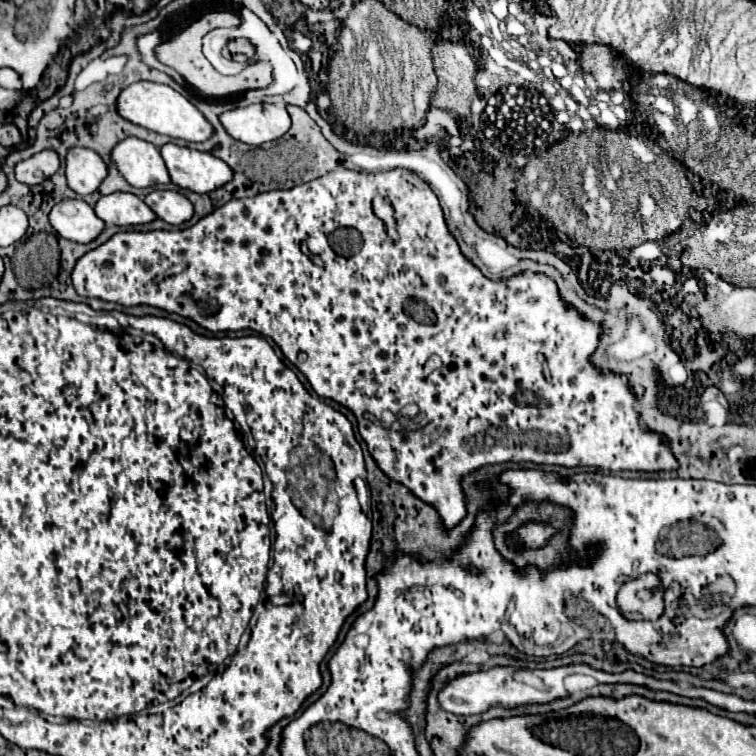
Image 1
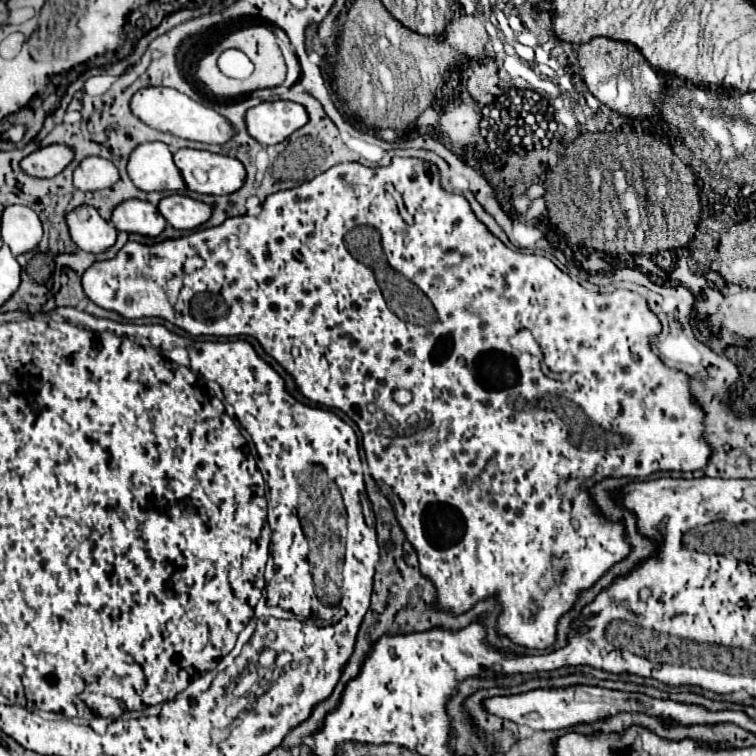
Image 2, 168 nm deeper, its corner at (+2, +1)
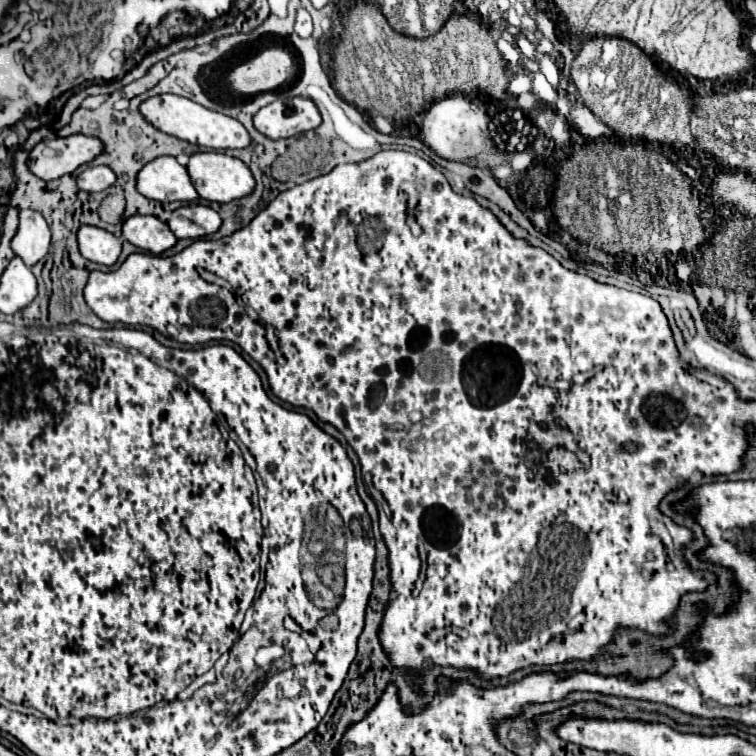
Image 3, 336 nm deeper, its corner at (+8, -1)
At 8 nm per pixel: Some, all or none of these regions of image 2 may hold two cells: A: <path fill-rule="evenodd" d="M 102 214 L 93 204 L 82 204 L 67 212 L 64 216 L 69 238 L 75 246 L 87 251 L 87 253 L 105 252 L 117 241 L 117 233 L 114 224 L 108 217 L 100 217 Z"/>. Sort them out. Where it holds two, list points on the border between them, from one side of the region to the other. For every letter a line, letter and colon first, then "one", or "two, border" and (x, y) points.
A: one

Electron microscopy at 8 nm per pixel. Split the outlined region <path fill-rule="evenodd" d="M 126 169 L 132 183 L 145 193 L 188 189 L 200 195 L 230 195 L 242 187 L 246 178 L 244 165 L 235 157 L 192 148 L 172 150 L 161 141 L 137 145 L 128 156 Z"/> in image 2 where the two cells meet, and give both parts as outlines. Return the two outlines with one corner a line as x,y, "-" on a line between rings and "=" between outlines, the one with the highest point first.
161,141
137,145
128,156
126,169
132,183
145,193
187,189
174,163
172,149
=
172,150
173,160
190,191
200,195
230,195
244,184
244,165
235,157
206,150

